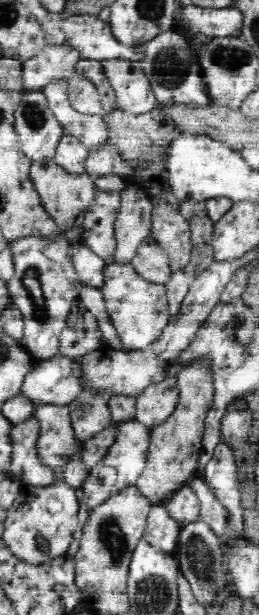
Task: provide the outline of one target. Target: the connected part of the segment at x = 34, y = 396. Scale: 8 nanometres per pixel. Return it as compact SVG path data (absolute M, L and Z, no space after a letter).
M55 355L48 360L41 360L41 363L24 377L19 394L26 397L35 406L66 406L80 393L77 359L67 359L66 357Z

